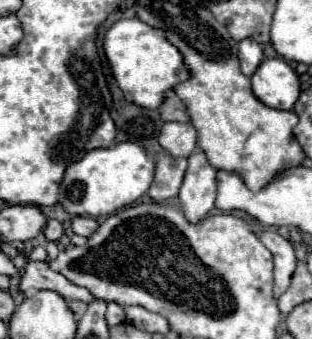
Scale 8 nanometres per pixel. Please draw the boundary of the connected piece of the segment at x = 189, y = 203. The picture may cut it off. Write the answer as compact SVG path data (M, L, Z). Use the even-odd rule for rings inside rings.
M195 151L189 157L189 169L185 173L179 201L185 217L191 223L207 217L215 207L217 195L217 169L213 169L203 151Z

